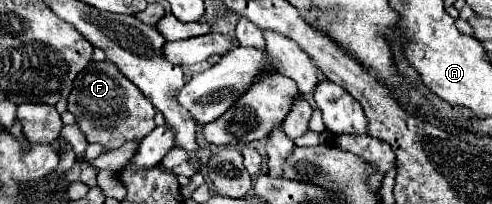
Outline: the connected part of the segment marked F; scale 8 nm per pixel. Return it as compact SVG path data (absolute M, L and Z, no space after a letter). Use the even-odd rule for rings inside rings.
M92 61L76 75L68 95L68 111L76 115L88 143L102 143L106 151L122 147L128 139L142 139L156 127L154 105L120 73L120 69L116 69L114 63L108 61Z

